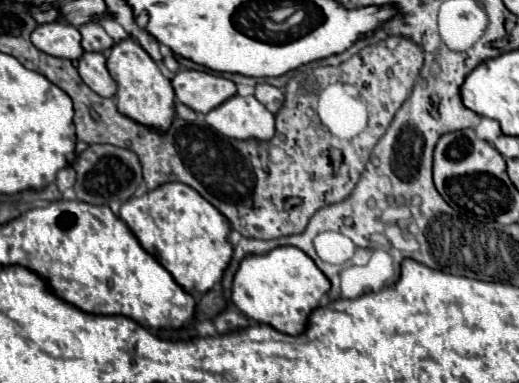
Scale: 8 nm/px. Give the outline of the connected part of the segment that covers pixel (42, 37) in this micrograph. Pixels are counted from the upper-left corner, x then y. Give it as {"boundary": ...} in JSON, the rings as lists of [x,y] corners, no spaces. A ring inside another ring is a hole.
{"boundary":[[[64,21],[54,23],[42,23],[32,31],[32,43],[36,49],[64,59],[80,59],[82,47],[80,47],[80,33],[74,25]]]}

